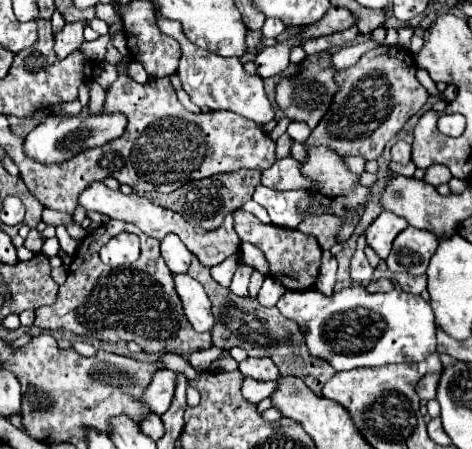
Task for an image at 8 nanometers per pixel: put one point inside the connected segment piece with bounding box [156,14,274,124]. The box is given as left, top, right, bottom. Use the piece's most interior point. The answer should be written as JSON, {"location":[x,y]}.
{"location":[220,83]}

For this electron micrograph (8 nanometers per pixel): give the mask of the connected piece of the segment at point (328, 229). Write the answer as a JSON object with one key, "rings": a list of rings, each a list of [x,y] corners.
{"rings":[[[312,216],[304,220],[298,230],[312,234],[322,250],[330,250],[334,246],[334,232],[338,232],[338,220],[334,220],[334,216]]]}

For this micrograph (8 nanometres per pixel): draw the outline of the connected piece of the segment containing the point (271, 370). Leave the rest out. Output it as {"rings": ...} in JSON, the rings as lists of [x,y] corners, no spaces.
{"rings":[[[246,358],[244,362],[240,362],[240,372],[258,382],[276,380],[280,376],[276,364],[270,358]]]}

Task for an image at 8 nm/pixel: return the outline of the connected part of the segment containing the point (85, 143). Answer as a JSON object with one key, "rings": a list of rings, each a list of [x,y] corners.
{"rings":[[[82,110],[78,116],[52,116],[42,120],[24,142],[26,154],[36,158],[38,162],[66,162],[78,152],[94,146],[102,146],[124,132],[126,118],[122,114],[90,114],[90,110]]]}

